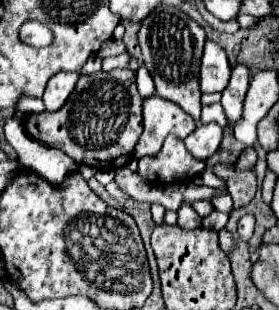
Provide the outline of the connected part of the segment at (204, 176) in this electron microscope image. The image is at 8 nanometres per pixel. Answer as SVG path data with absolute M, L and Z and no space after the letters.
M206 169L202 173L196 175L192 182L198 186L208 186L212 188L225 188L225 184L223 184L223 180L217 177L211 169Z

